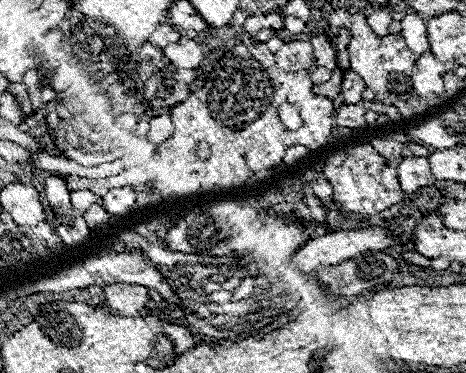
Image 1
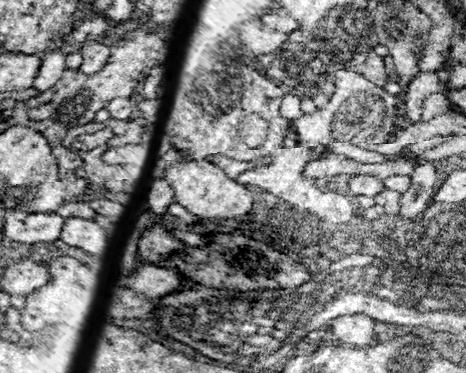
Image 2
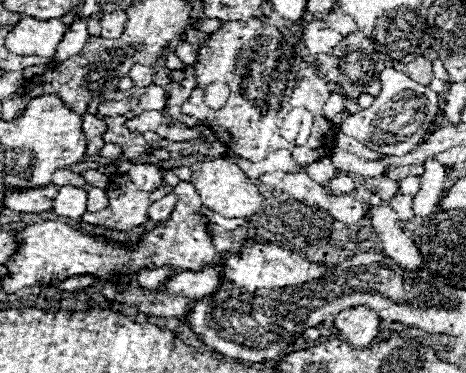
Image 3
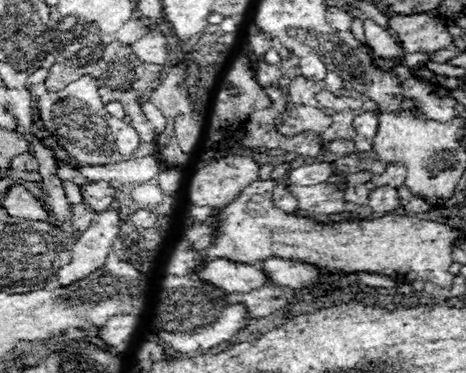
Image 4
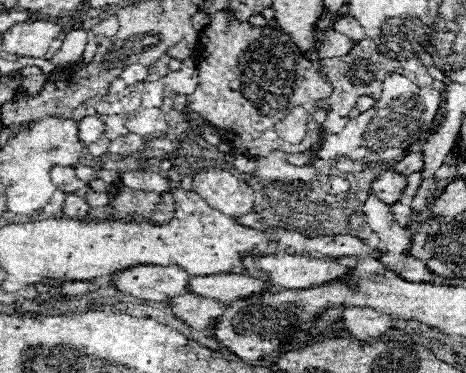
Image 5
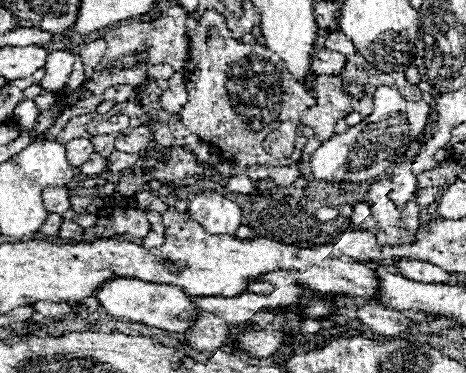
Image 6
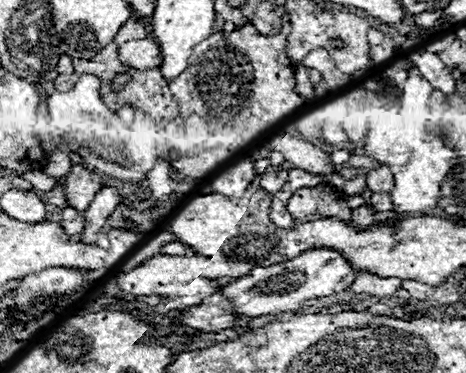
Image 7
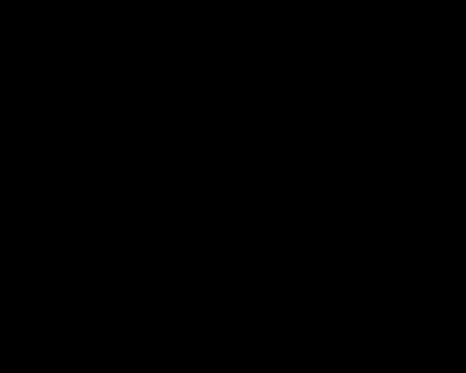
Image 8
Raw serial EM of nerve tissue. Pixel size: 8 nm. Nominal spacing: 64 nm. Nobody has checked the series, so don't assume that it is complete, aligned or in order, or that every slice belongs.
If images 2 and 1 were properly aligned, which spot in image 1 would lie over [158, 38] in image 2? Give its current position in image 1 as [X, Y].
[324, 16]

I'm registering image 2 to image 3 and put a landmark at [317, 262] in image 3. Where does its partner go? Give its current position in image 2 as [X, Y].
[311, 264]

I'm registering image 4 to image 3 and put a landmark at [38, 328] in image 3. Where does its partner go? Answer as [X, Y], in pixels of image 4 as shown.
[414, 322]

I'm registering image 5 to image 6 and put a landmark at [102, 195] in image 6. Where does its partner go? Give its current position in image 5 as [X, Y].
[111, 175]

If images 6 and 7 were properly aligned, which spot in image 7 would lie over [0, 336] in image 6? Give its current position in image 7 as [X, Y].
[442, 316]

